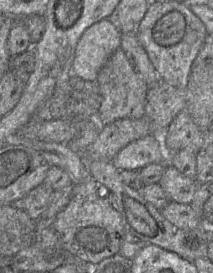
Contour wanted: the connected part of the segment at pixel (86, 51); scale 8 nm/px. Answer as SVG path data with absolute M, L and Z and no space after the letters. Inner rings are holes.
M112 18L88 27L80 37L72 64L72 73L94 81L108 58L120 48L122 33Z

